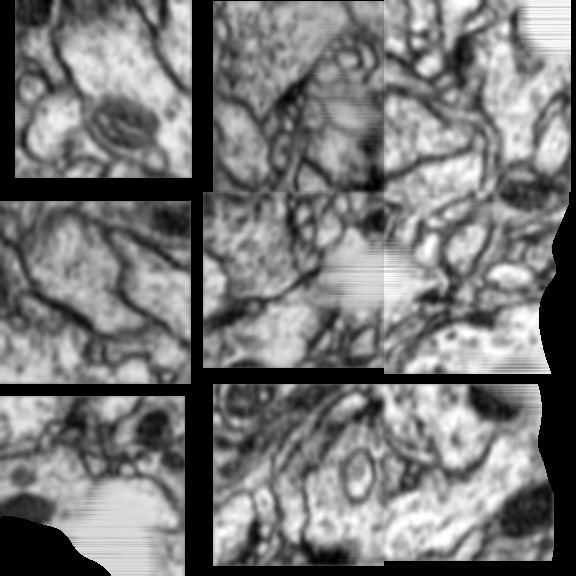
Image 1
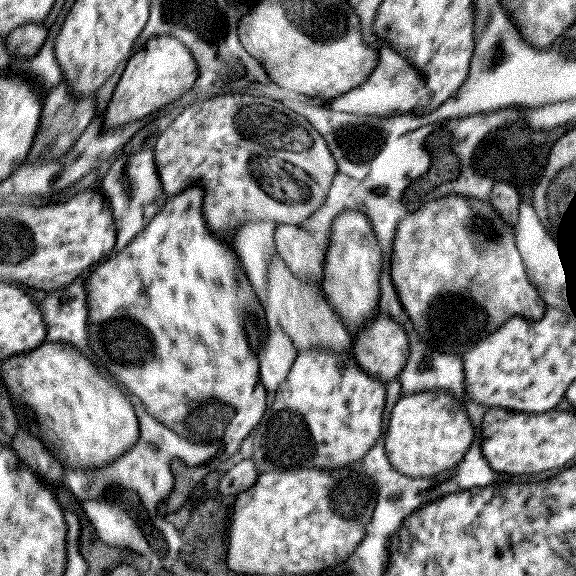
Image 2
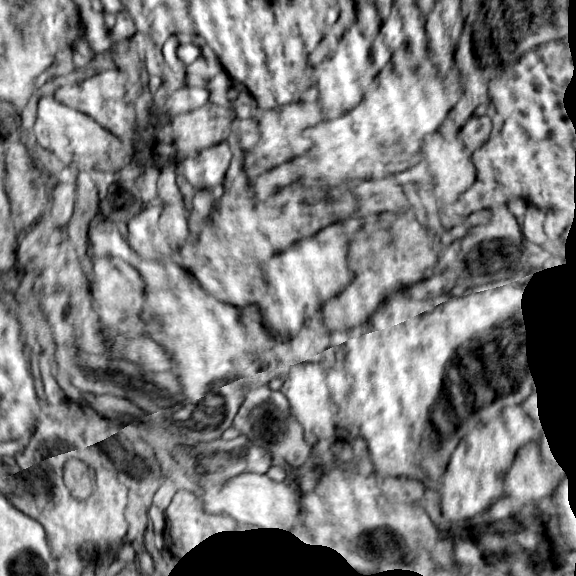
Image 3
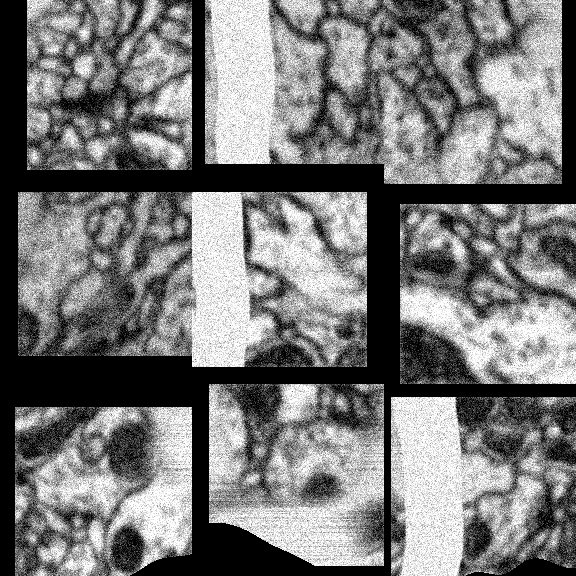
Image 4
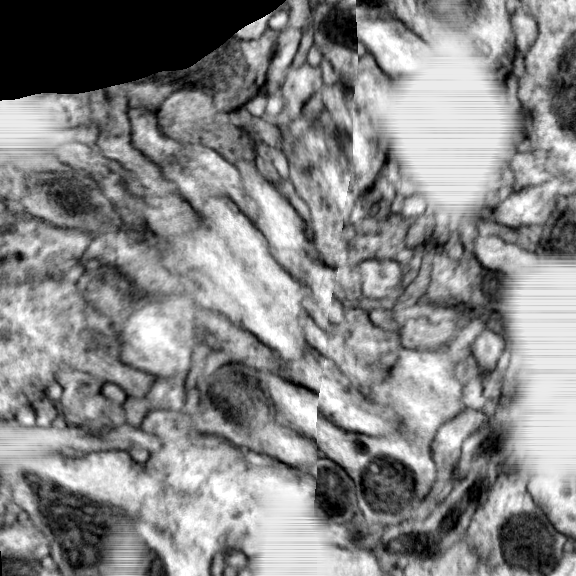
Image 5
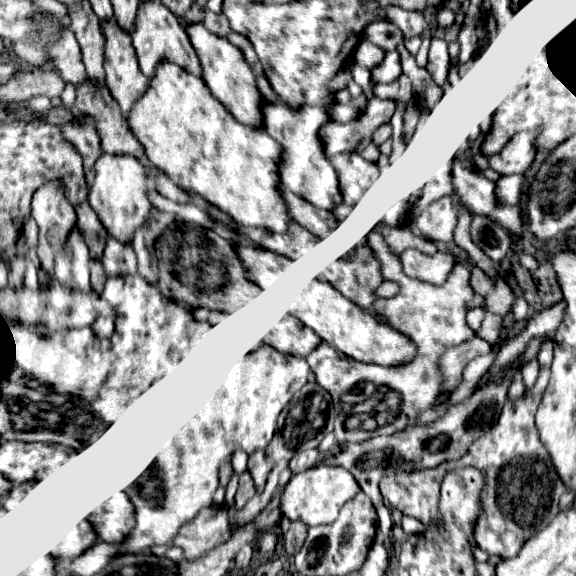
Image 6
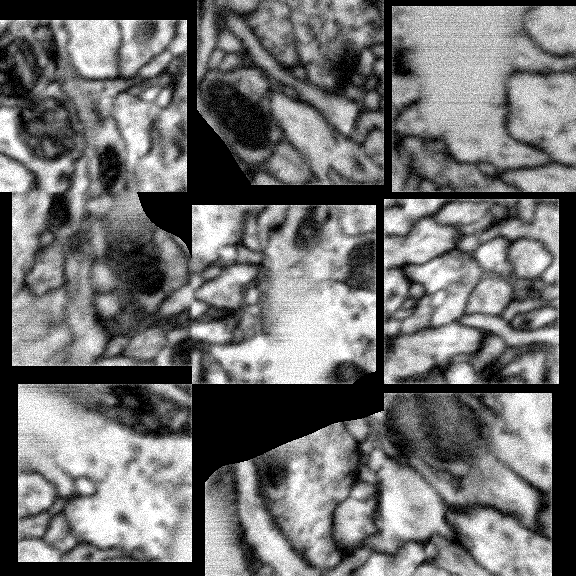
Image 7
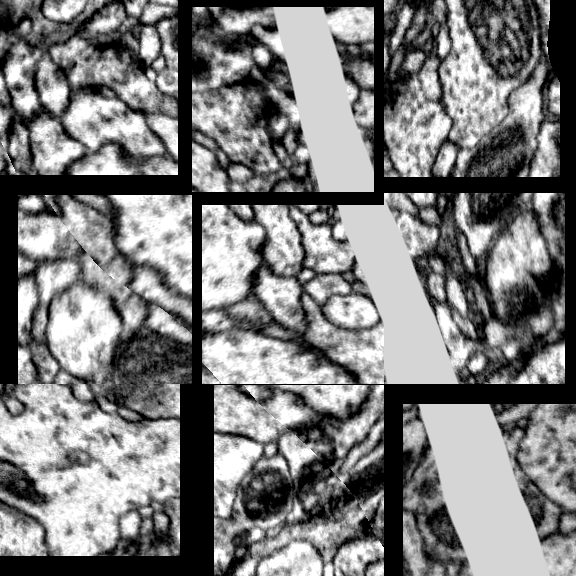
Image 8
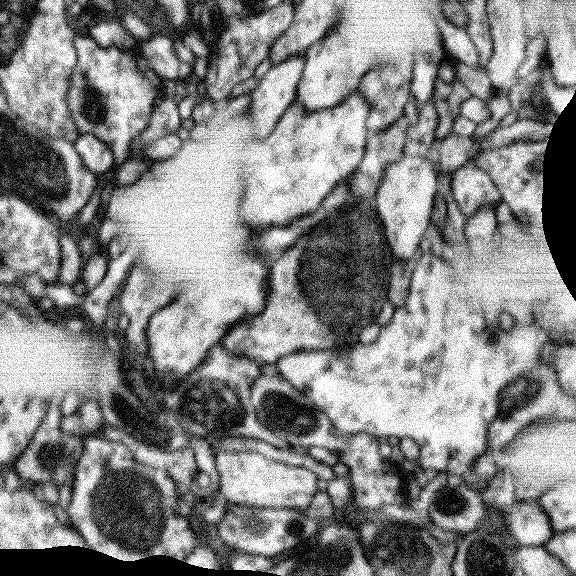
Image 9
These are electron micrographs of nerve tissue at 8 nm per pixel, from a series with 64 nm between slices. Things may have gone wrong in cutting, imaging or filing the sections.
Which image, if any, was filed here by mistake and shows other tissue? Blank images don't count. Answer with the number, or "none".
2

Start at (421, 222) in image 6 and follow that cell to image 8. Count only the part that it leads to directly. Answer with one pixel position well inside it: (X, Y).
(410, 237)

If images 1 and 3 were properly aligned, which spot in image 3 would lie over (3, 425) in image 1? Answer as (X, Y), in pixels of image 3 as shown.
(412, 436)

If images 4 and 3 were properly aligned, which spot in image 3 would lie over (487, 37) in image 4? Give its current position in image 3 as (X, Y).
(433, 84)

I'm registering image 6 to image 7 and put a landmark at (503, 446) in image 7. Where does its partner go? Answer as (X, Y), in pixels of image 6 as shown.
(263, 358)

